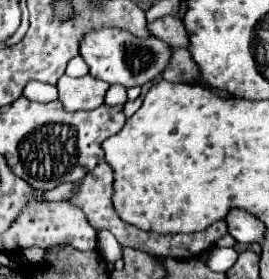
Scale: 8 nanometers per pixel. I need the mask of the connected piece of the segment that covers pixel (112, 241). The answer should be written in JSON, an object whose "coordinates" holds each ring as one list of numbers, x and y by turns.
{"coordinates":[[110,232,98,234,98,248,100,248,100,254,104,256,104,260,108,260,108,262,116,262,122,258,122,246,116,242,116,238,110,236]]}

